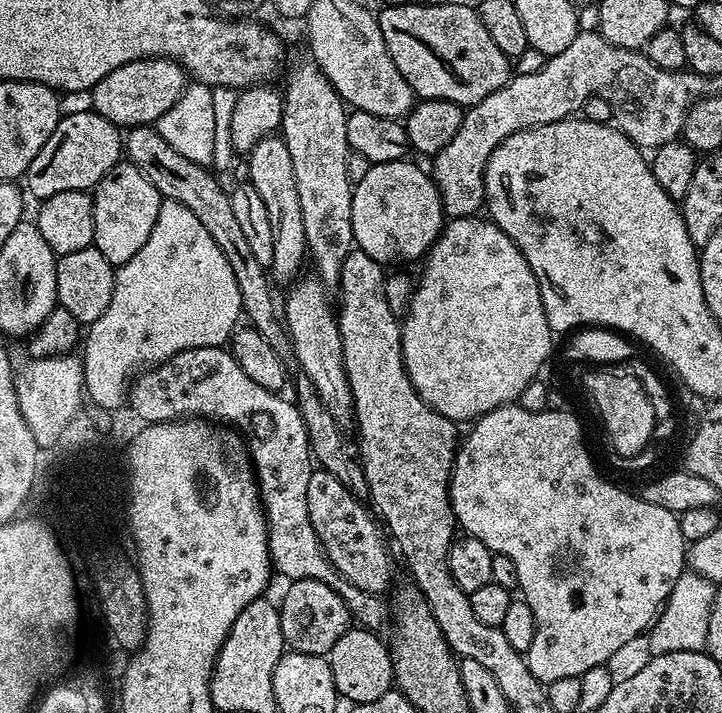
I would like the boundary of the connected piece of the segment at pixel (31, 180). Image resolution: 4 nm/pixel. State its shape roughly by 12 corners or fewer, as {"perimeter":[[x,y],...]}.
{"perimeter":[[94,111],[61,115],[22,180],[43,202],[95,189],[122,132]]}

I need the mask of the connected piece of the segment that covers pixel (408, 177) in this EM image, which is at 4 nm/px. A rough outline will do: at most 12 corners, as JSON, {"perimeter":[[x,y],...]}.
{"perimeter":[[405,158],[352,190],[352,239],[381,266],[419,261],[446,223]]}

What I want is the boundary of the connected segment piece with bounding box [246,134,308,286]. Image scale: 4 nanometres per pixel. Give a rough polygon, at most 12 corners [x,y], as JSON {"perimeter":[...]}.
{"perimeter":[[279,135],[247,153],[274,258],[270,276],[301,275],[308,243],[294,158]]}

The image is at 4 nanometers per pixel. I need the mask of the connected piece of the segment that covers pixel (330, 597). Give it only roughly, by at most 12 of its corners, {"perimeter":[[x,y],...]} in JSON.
{"perimeter":[[293,580],[278,604],[285,645],[327,656],[350,627],[326,582]]}

